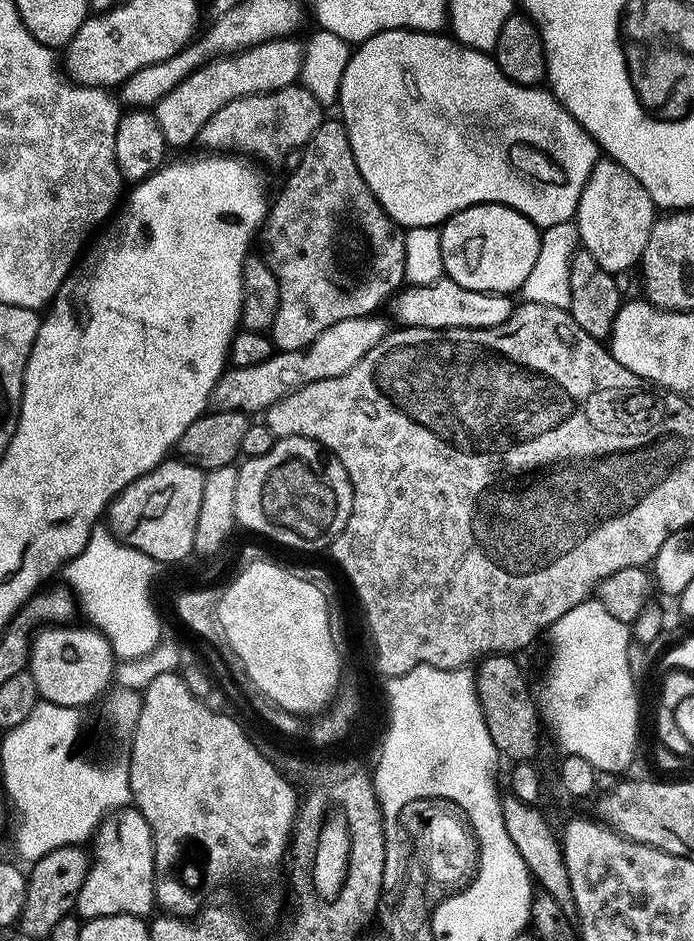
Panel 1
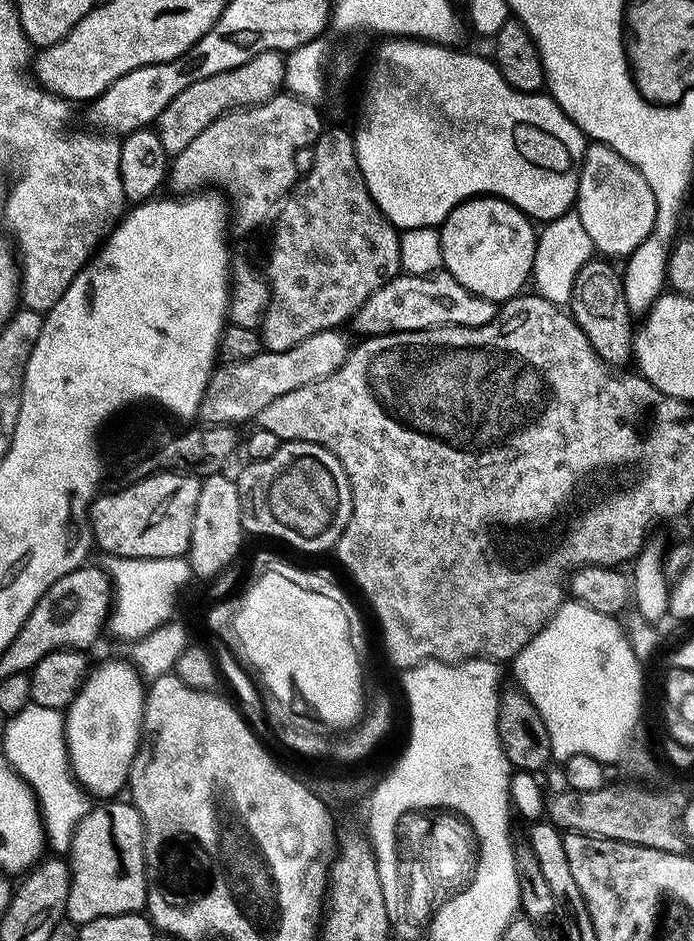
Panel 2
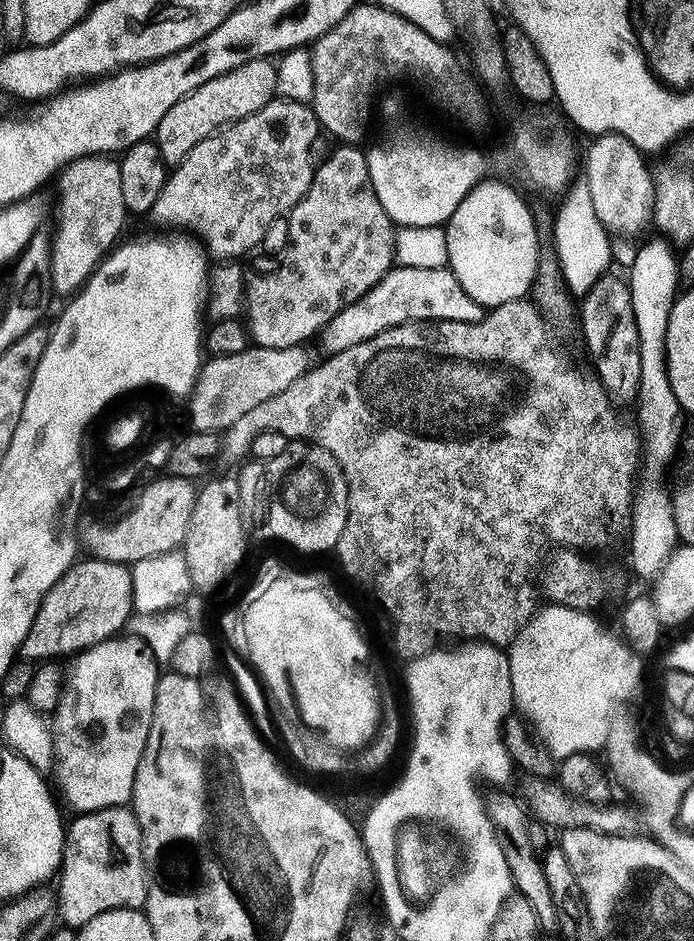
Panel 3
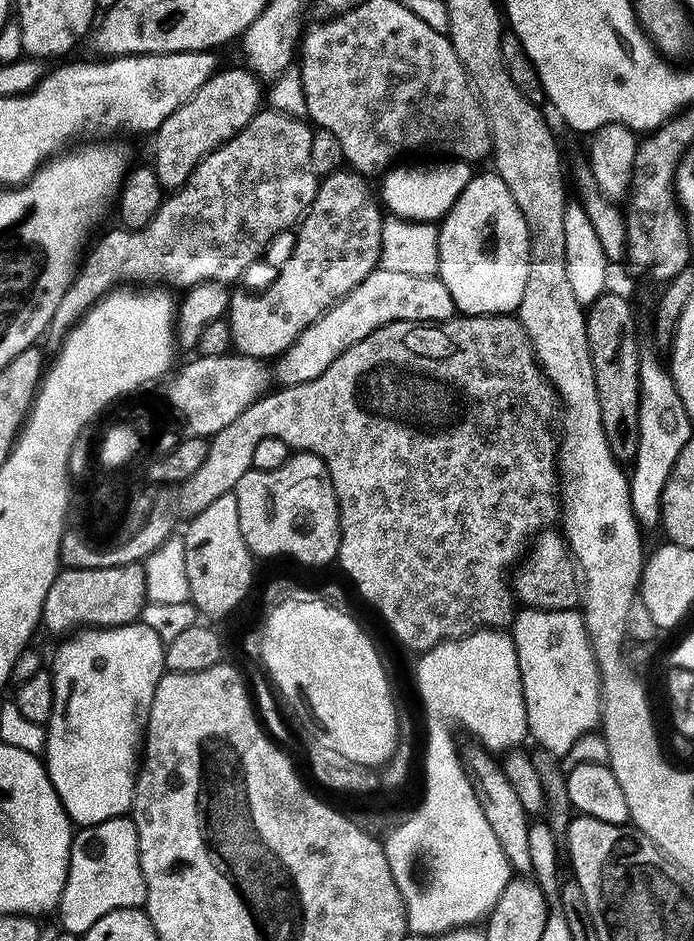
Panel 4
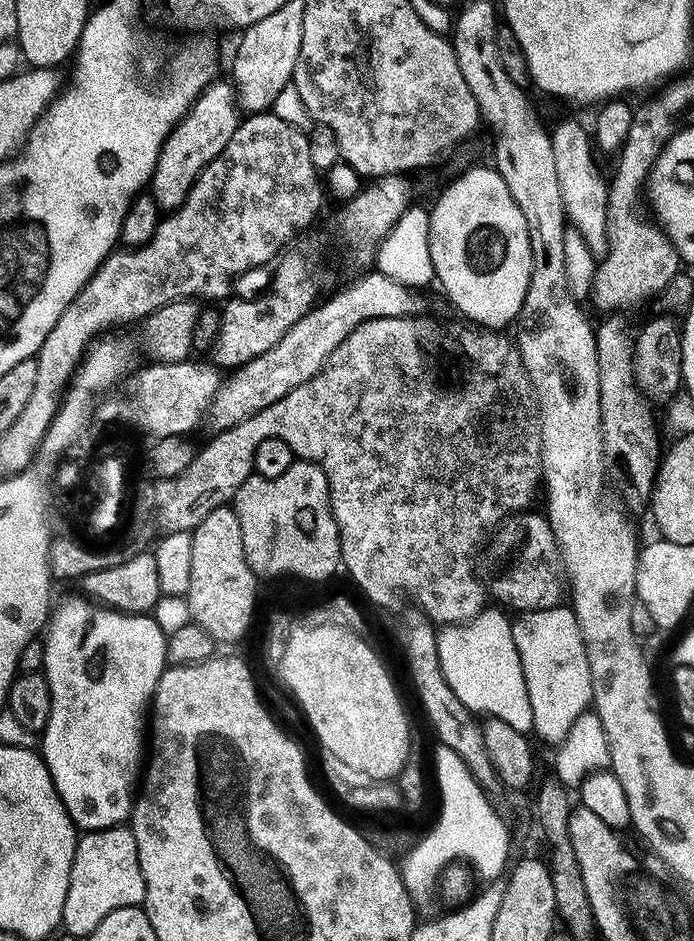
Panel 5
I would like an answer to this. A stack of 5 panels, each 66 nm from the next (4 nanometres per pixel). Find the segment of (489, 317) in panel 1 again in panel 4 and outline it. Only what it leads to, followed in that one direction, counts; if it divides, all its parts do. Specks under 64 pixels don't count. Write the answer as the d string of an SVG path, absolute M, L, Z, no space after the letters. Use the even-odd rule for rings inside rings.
M378 266L363 282L354 286L354 290L350 290L346 298L342 298L334 307L326 310L322 318L318 318L310 326L306 326L302 334L298 334L296 341L275 361L275 383L287 386L318 378L318 374L322 374L322 370L326 370L326 366L330 366L334 358L390 322L439 322L451 320L457 312L454 298L450 298L450 290L446 290L439 275L418 277Z

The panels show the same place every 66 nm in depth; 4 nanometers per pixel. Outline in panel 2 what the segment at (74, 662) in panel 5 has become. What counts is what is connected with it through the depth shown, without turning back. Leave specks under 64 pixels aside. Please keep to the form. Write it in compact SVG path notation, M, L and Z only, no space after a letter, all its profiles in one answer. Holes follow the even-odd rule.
M104 660L97 668L95 665L64 712L72 774L85 792L100 796L96 798L116 798L125 791L144 730L146 684L136 668L124 660Z

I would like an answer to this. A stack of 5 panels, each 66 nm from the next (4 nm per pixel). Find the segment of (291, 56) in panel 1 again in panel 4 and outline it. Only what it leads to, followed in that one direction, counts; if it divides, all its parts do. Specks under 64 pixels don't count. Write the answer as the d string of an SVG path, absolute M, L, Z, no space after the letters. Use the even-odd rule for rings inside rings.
M221 67L151 137L150 166L158 174L165 190L175 190L188 181L190 174L218 146L222 146L238 130L245 128L262 108L262 81L247 67Z

